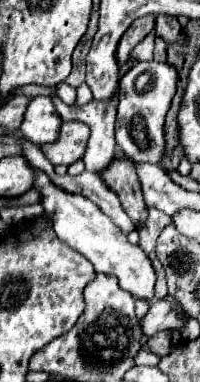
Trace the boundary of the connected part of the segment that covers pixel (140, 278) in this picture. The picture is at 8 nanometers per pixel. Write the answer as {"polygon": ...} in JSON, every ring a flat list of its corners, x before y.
{"polygon":[[36,170,36,188,40,188,44,194,42,198,44,212,54,216,54,232,62,242,82,252,98,272,112,274,118,280,120,288,130,292,134,298,146,300,146,302,154,298,156,272,152,270,150,258,142,252,138,244,130,244,128,238,120,232,120,228,114,226,114,222,110,222,110,218,94,202,90,202,80,194,68,194,56,188,50,182,50,178,40,170]]}

